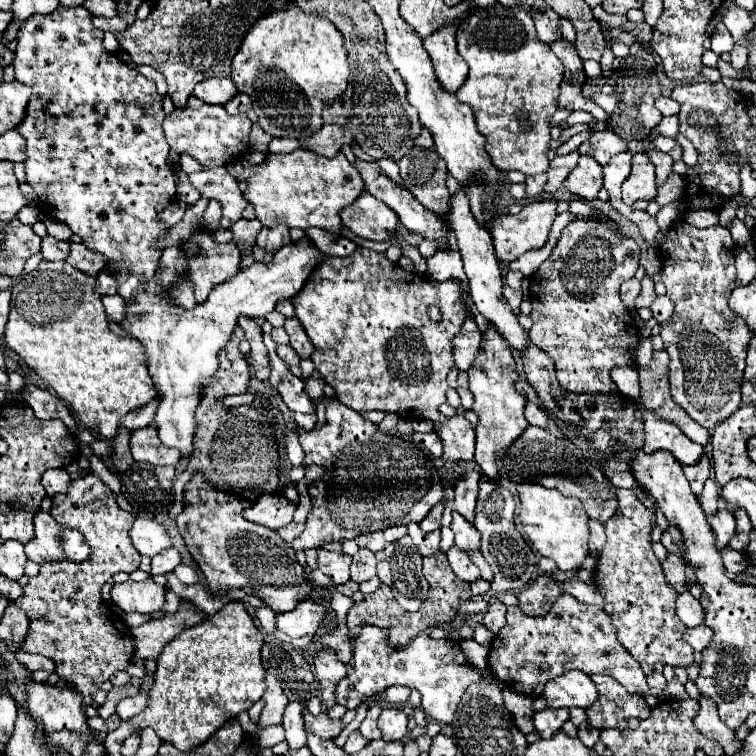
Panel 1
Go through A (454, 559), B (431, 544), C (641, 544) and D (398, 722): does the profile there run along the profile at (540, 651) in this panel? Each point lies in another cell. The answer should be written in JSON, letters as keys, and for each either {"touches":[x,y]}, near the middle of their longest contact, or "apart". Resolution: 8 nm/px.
{"A":"apart","B":"apart","C":{"touches":[622,644]},"D":"apart"}

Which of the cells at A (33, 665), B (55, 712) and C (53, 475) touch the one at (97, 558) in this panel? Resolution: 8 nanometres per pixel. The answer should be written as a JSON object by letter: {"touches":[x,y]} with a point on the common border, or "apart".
{"A":{"touches":[41,654]},"B":{"touches":[80,695]},"C":{"touches":[66,492]}}

